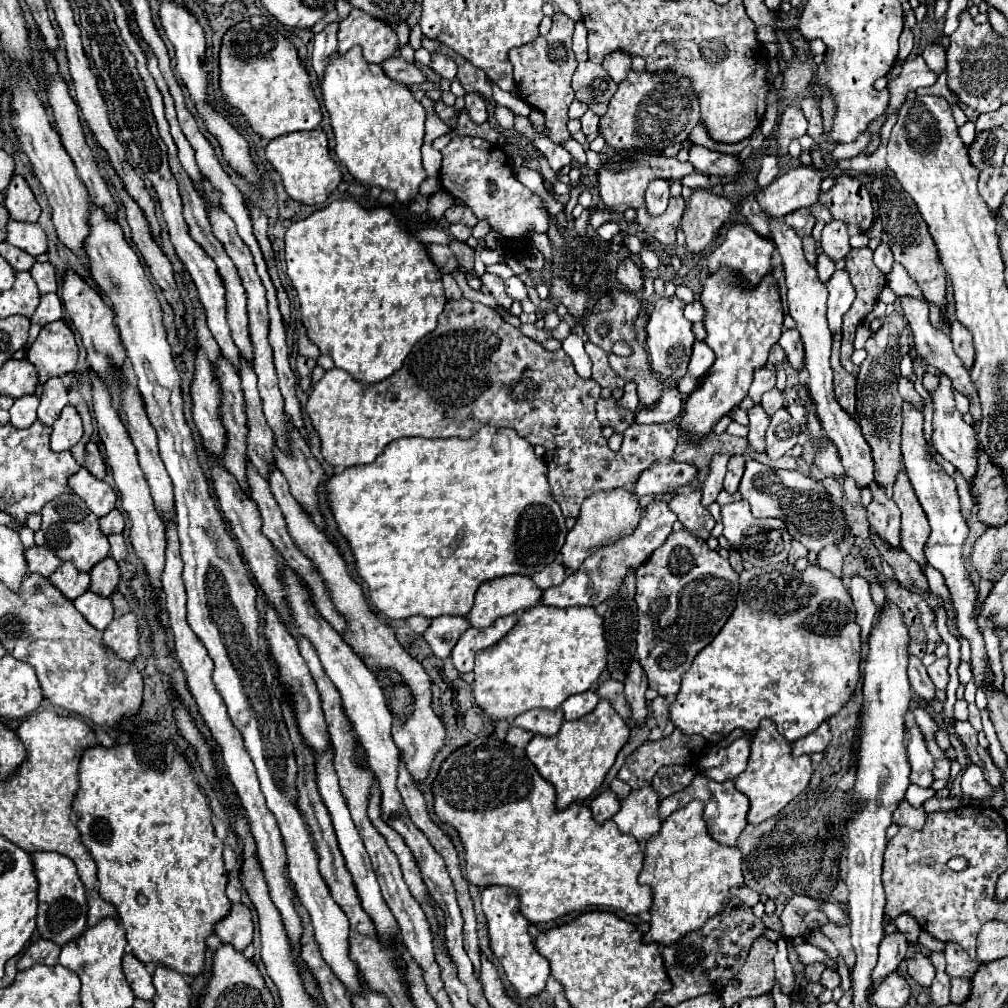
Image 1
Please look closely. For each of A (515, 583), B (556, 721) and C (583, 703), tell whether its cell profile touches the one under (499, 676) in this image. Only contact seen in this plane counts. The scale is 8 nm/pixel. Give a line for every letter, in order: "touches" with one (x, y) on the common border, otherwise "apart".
A: touches (531, 606)
B: touches (535, 708)
C: touches (573, 694)

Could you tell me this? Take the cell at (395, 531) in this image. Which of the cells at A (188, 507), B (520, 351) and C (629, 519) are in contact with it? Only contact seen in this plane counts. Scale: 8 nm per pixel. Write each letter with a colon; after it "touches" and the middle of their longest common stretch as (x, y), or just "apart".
A: apart
B: touches (445, 438)
C: touches (562, 545)

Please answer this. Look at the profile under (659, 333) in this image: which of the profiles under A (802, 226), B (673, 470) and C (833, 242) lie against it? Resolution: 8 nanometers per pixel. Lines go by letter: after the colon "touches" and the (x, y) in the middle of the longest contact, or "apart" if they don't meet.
A: apart
B: apart
C: apart

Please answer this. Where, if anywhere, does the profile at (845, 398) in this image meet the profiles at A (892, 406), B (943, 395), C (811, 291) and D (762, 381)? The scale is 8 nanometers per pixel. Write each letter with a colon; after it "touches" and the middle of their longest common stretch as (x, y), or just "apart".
A: touches (856, 399)
B: apart
C: touches (832, 383)
D: apart

